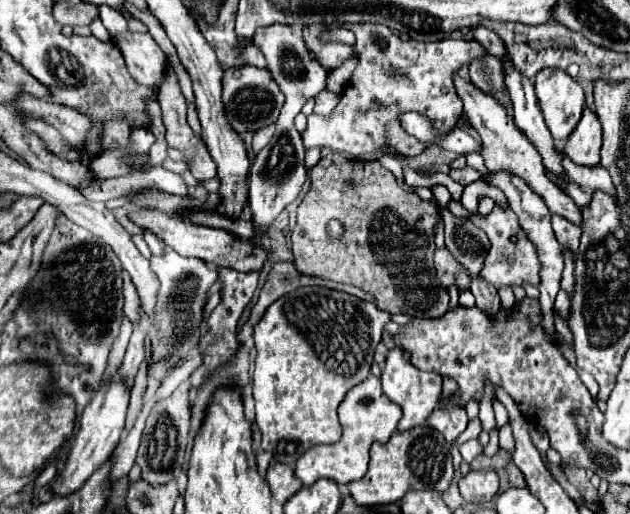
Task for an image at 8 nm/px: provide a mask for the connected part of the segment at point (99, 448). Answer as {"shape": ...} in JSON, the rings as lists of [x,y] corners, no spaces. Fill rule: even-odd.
{"shape":[[[117,372],[113,376],[113,382],[109,386],[101,386],[93,400],[87,404],[87,408],[83,410],[81,416],[81,426],[79,432],[75,436],[73,448],[65,460],[65,468],[63,472],[51,482],[51,492],[53,496],[71,496],[73,492],[77,492],[79,488],[83,488],[83,484],[87,482],[87,478],[101,466],[105,464],[105,460],[109,460],[109,456],[113,454],[115,446],[119,444],[121,432],[123,432],[123,424],[125,424],[125,414],[127,414],[127,404],[129,404],[129,390],[123,386],[123,378]]]}

